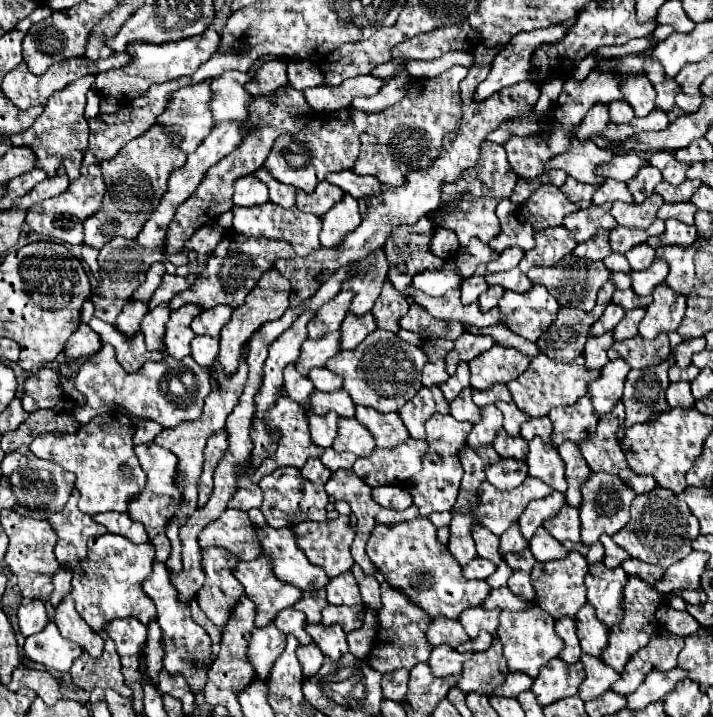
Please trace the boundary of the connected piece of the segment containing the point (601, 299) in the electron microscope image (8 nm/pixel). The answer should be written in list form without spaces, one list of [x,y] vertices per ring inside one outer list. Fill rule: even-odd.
[[[608,280],[598,292],[598,304],[592,312],[582,312],[578,308],[560,308],[556,322],[538,338],[538,348],[550,358],[572,360],[582,354],[590,326],[602,316],[606,306],[612,302],[614,284]]]

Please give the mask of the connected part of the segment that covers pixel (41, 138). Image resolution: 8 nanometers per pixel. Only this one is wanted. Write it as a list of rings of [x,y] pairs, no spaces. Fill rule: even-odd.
[[[86,76],[70,82],[70,86],[66,86],[64,90],[54,92],[46,102],[44,112],[36,118],[32,126],[20,134],[4,134],[2,136],[4,142],[10,142],[12,146],[30,148],[36,154],[37,167],[46,170],[48,176],[54,176],[58,166],[66,166],[70,180],[78,178],[82,154],[88,146],[88,122],[84,118],[84,106],[86,106],[86,92],[92,88],[92,84],[94,76]]]

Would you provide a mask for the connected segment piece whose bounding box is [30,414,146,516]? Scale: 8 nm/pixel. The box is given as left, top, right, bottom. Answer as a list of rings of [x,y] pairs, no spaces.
[[[102,414],[84,424],[78,434],[42,434],[30,444],[30,450],[34,452],[34,456],[56,462],[64,470],[76,474],[76,488],[80,490],[78,508],[82,512],[90,516],[108,510],[126,512],[128,500],[134,498],[134,494],[138,494],[138,490],[142,490],[142,486],[146,484],[146,474],[142,474],[142,468],[134,454],[132,434],[134,426],[126,416]]]

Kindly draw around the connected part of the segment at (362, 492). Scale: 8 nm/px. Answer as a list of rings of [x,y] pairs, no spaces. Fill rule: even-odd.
[[[336,470],[332,474],[332,478],[326,482],[326,492],[328,496],[332,496],[334,500],[344,500],[350,504],[352,508],[352,514],[358,518],[358,524],[356,524],[356,538],[350,546],[350,552],[352,552],[352,558],[362,564],[362,568],[366,570],[366,564],[370,566],[370,570],[366,570],[366,574],[374,574],[374,564],[372,560],[368,558],[366,554],[366,542],[370,538],[370,532],[374,530],[374,526],[378,524],[394,524],[398,520],[414,520],[418,516],[418,508],[416,506],[410,506],[406,510],[390,510],[390,508],[382,508],[378,506],[374,500],[372,500],[372,494],[370,494],[370,486],[366,486],[366,482],[362,482],[362,478],[358,478],[358,474],[354,474],[354,470]]]

